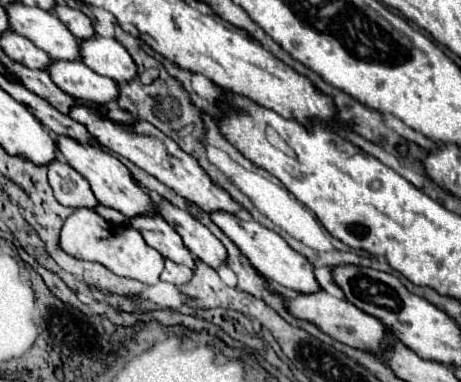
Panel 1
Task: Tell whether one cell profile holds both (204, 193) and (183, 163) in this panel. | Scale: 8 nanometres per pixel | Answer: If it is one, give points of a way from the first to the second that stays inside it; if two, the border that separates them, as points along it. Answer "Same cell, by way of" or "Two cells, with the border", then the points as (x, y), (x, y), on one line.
Same cell, by way of (197, 177)

